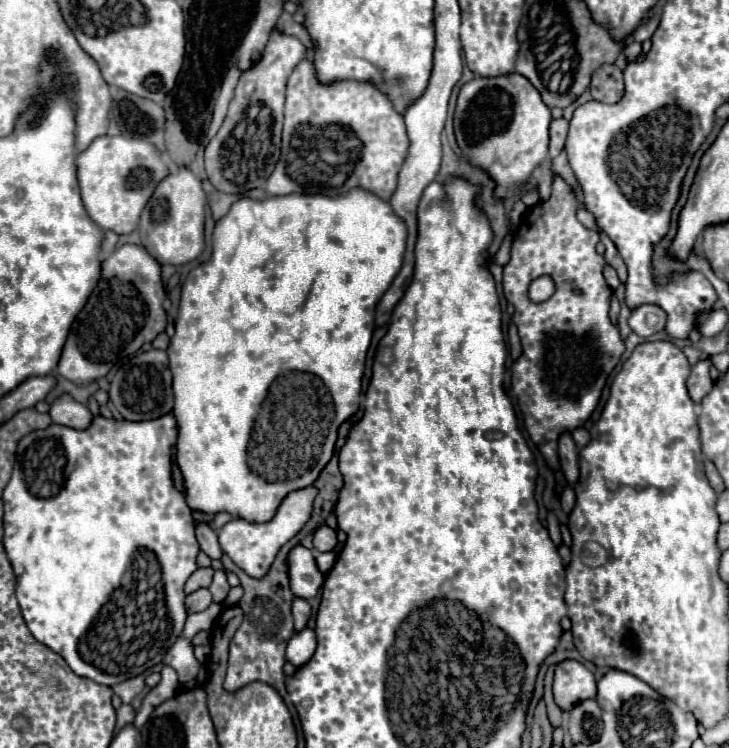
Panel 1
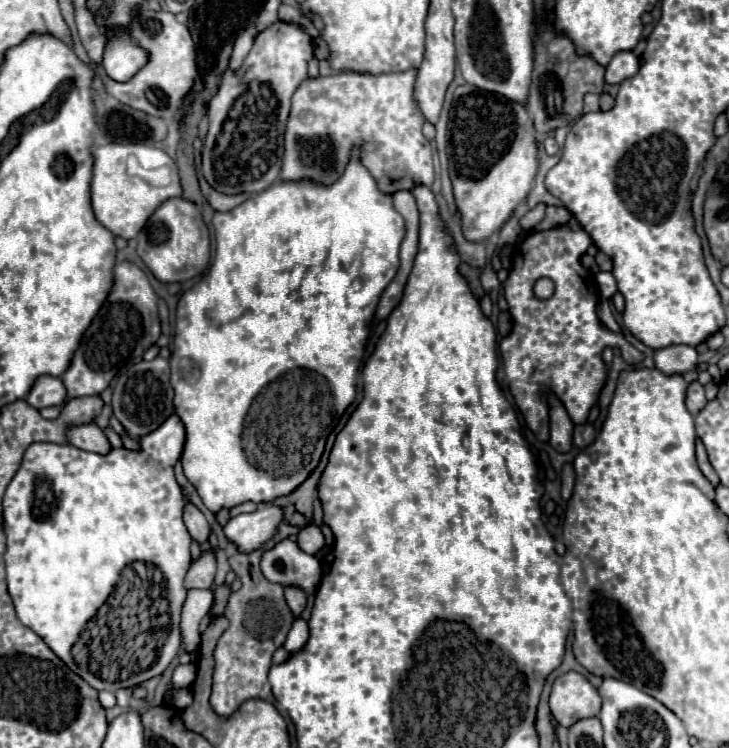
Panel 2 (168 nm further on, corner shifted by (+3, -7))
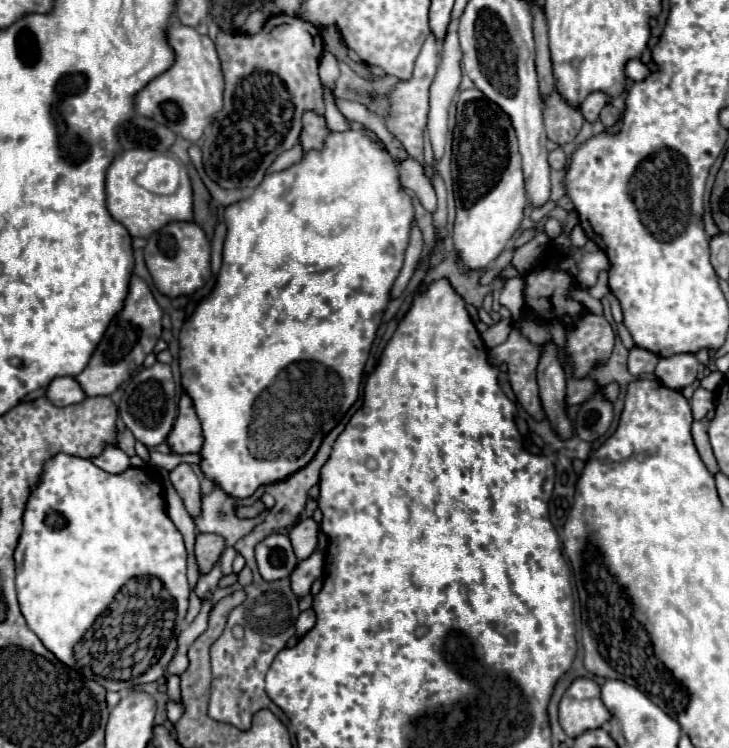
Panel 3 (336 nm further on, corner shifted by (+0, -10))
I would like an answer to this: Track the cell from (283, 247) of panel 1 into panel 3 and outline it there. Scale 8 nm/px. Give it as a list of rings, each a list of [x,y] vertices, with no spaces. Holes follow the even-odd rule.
[[[345,130],[345,132],[329,132],[325,144],[317,152],[305,152],[303,158],[289,166],[283,172],[275,172],[265,176],[265,180],[255,188],[255,192],[227,206],[225,224],[227,238],[223,248],[223,266],[219,272],[219,282],[211,293],[197,303],[195,314],[185,322],[181,330],[181,384],[187,394],[193,398],[197,416],[203,426],[205,444],[201,448],[201,470],[213,482],[217,482],[227,494],[237,498],[251,496],[261,484],[279,482],[303,468],[315,456],[325,434],[339,424],[345,412],[355,404],[361,395],[364,379],[364,368],[375,340],[377,326],[381,324],[383,312],[389,304],[391,286],[403,266],[403,254],[409,244],[411,224],[415,220],[413,202],[409,194],[403,190],[397,166],[389,152],[385,152],[379,142],[375,142],[365,130]]]

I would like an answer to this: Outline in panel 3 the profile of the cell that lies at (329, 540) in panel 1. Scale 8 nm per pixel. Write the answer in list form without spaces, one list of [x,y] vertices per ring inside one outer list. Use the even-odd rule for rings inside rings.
[[[301,518],[299,524],[289,532],[289,540],[299,560],[309,558],[317,548],[317,532],[319,532],[319,526],[313,518]]]

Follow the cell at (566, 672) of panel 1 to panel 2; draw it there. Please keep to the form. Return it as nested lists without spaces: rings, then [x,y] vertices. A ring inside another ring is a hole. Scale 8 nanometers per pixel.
[[[568,671],[552,685],[550,711],[562,727],[570,727],[578,719],[598,715],[600,695],[584,675]]]

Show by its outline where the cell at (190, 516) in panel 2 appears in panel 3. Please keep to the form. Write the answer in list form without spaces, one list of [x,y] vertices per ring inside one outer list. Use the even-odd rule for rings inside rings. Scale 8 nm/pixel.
[[[179,464],[175,470],[169,472],[169,478],[183,498],[187,510],[191,516],[197,516],[201,510],[201,490],[199,490],[199,478],[191,470],[189,464]]]

